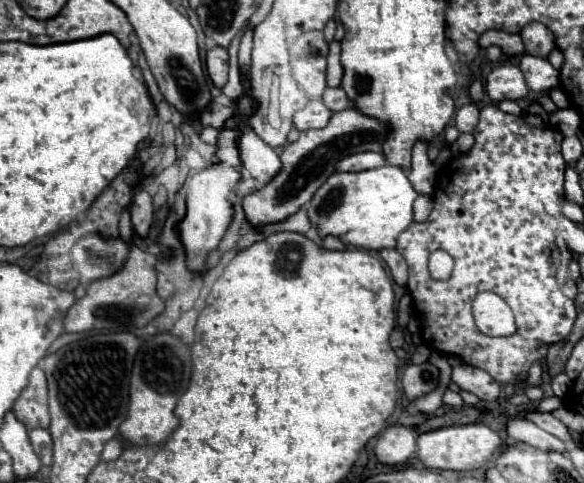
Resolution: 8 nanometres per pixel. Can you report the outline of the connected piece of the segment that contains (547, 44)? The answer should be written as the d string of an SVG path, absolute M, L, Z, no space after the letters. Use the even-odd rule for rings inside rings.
M531 22L521 30L521 38L525 44L527 54L535 54L539 58L547 58L549 52L555 48L553 34L547 30L547 26L539 22Z

